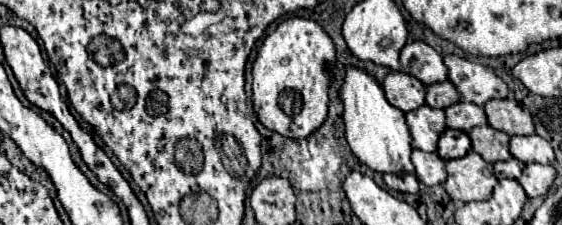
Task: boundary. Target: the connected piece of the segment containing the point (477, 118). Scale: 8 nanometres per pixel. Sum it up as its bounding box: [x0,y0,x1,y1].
[445,102,487,132]

